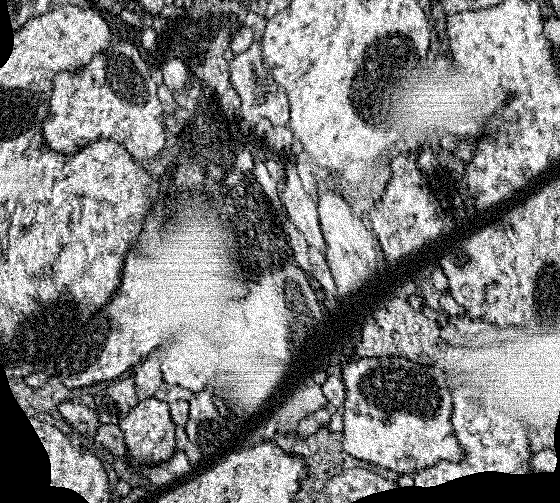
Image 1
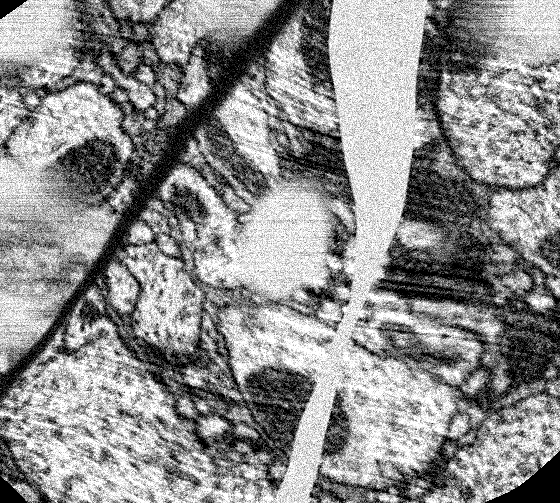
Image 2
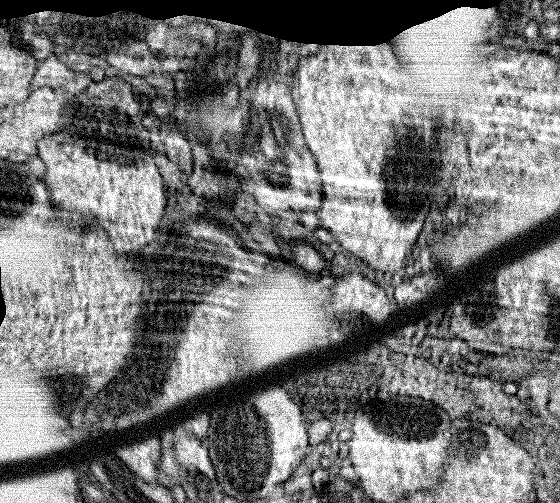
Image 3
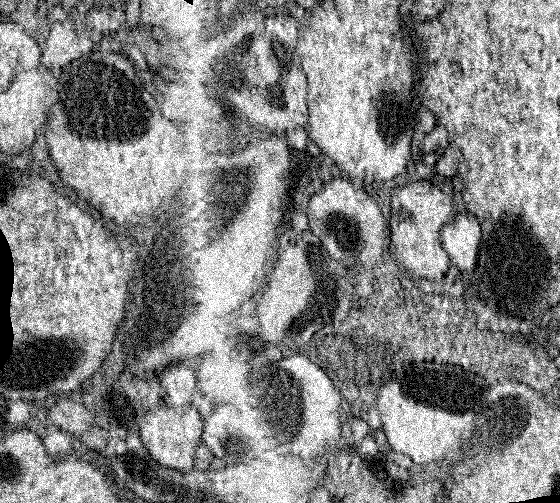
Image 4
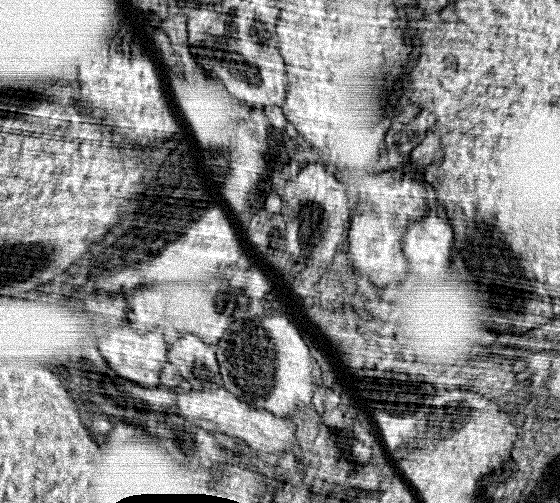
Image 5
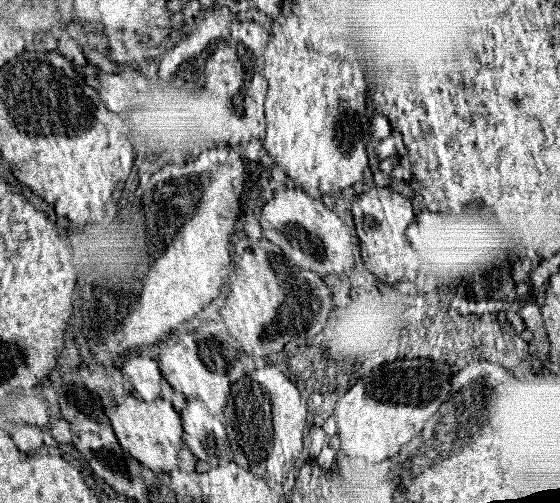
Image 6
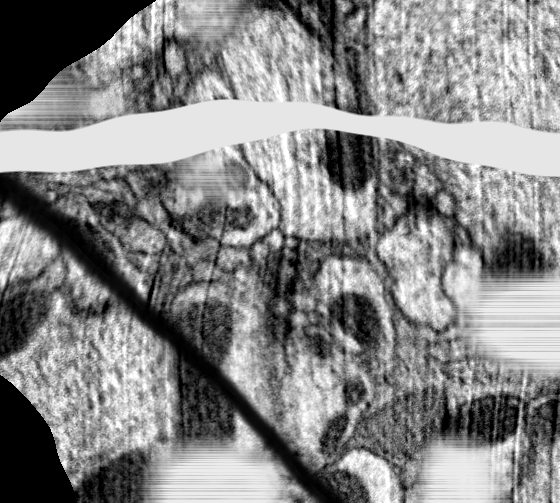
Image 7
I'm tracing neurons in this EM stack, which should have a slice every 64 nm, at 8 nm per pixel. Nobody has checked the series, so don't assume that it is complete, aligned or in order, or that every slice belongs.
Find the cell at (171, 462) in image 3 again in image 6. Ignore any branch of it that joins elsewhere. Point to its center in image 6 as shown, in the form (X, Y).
(186, 461)

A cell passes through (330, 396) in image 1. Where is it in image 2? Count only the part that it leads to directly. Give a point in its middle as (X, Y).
(131, 123)

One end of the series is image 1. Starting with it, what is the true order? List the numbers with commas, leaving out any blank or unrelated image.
1, 2, 3, 7, 5, 4, 6

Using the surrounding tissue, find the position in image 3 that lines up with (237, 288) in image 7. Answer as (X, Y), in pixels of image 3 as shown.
(247, 243)

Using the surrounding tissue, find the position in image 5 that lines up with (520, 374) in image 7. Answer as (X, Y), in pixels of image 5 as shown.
(450, 365)

